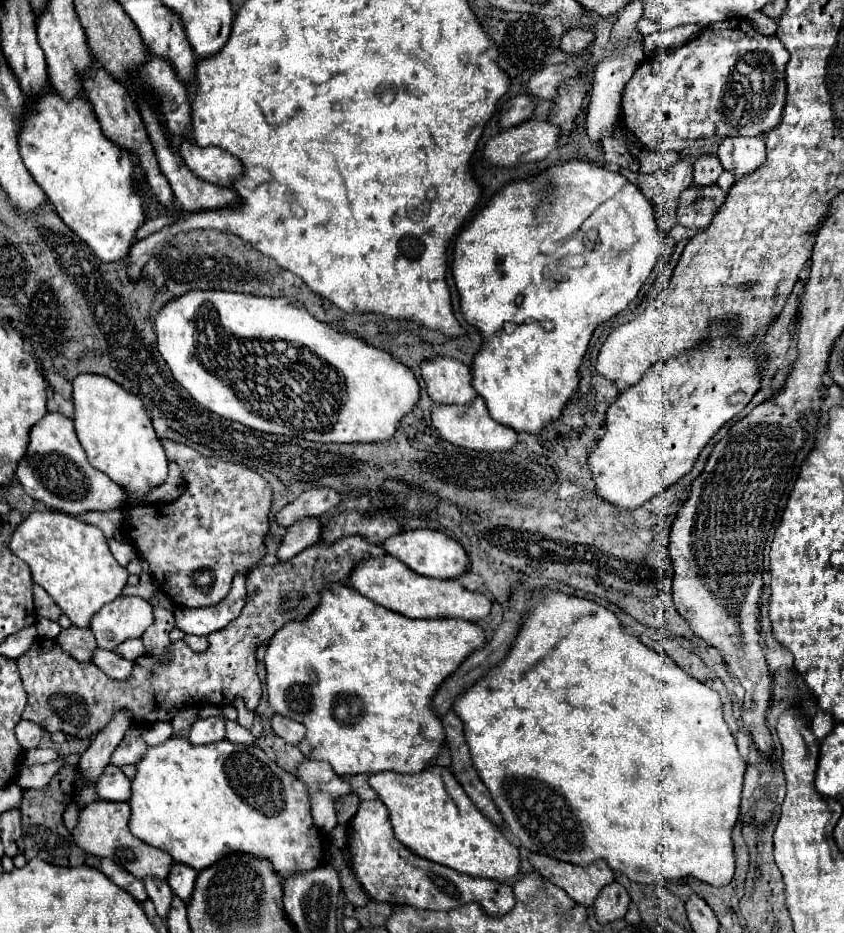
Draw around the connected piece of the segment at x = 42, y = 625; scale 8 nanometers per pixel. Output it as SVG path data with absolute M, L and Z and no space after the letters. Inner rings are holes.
M38 617L35 626L37 628L38 635L45 639L49 638L55 640L61 631L61 626L58 622L44 617Z

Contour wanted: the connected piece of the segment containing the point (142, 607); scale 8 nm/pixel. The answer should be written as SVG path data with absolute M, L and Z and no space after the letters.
M119 596L105 604L91 620L97 646L115 650L129 638L139 638L153 624L153 608L147 600L137 596Z

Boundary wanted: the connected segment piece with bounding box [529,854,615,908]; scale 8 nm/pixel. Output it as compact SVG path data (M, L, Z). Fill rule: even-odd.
M531 854L529 862L543 878L565 890L569 898L587 908L593 906L601 888L615 880L613 870L605 862L595 862L591 866L573 866L557 862L543 854Z

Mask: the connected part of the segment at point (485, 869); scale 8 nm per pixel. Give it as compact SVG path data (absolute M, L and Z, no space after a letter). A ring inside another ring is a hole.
M431 766L431 768L423 770L421 774L377 772L377 774L369 776L367 782L377 792L379 800L387 806L397 840L405 848L413 850L415 856L421 856L421 858L437 862L437 864L445 864L445 866L457 870L459 874L467 874L473 878L489 878L489 880L505 882L519 874L517 846L513 846L505 838L505 834L497 826L493 826L493 822L489 822L489 818L485 818L481 814L481 810L477 810L477 806L465 794L465 790L461 788L461 784L457 782L457 778L453 776L453 772L449 768Z

